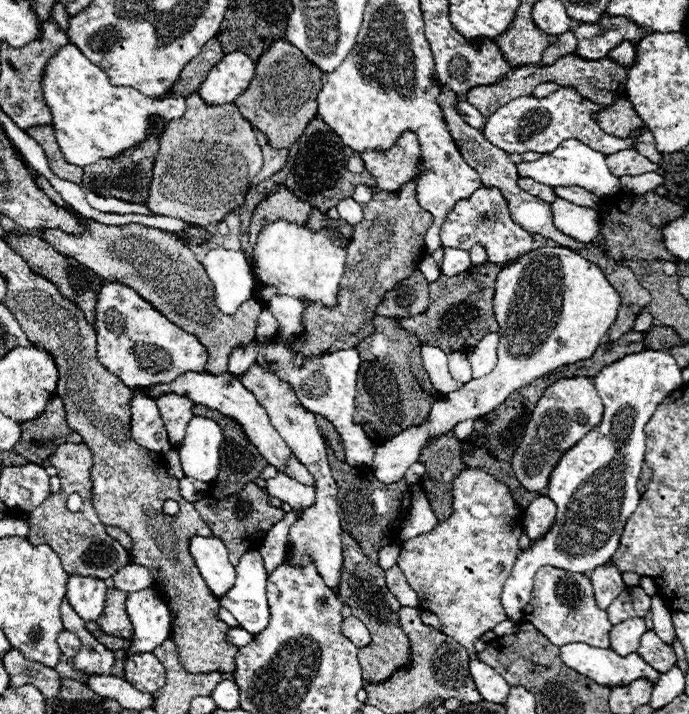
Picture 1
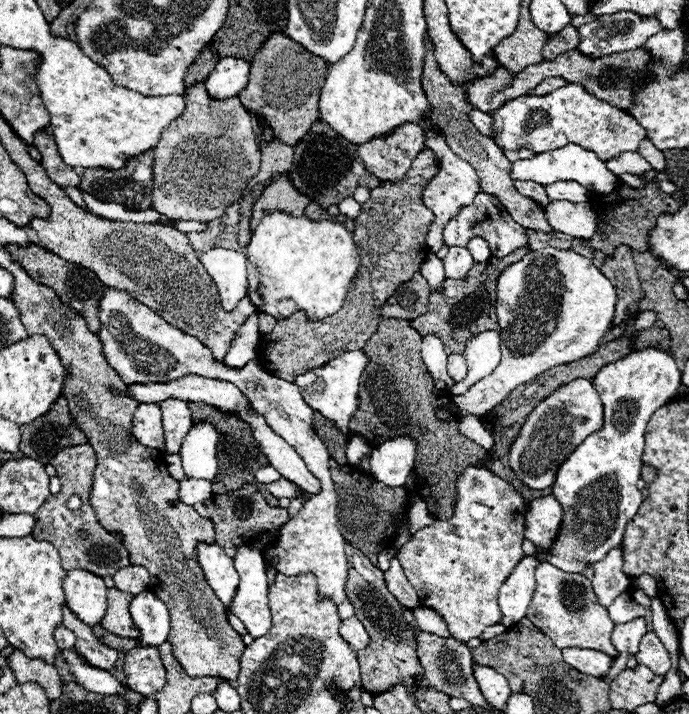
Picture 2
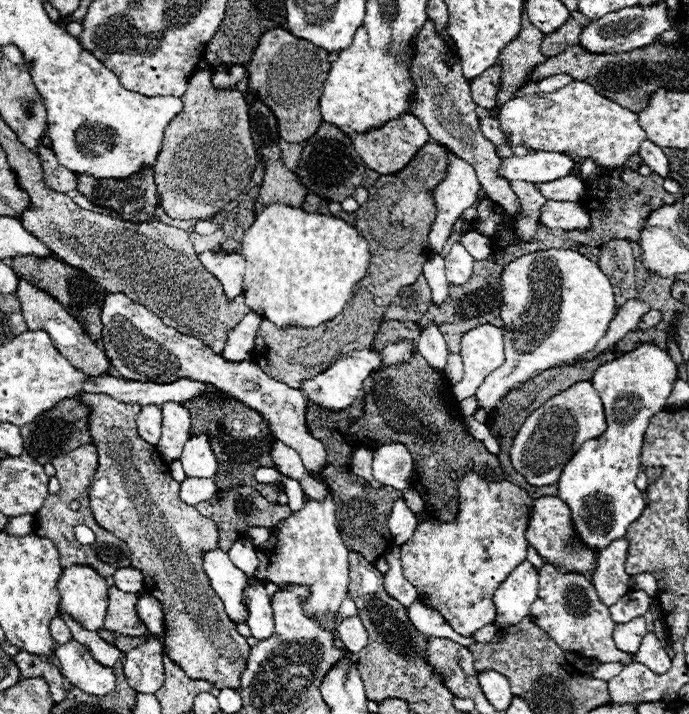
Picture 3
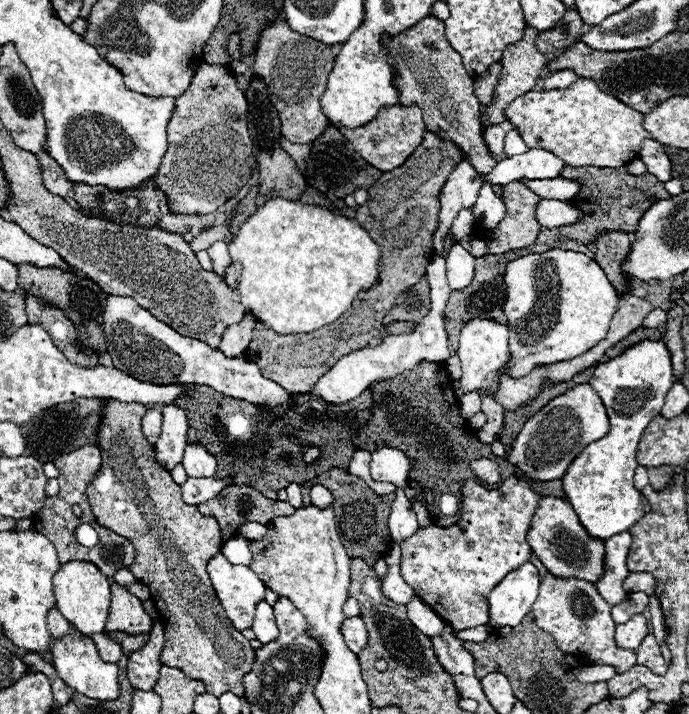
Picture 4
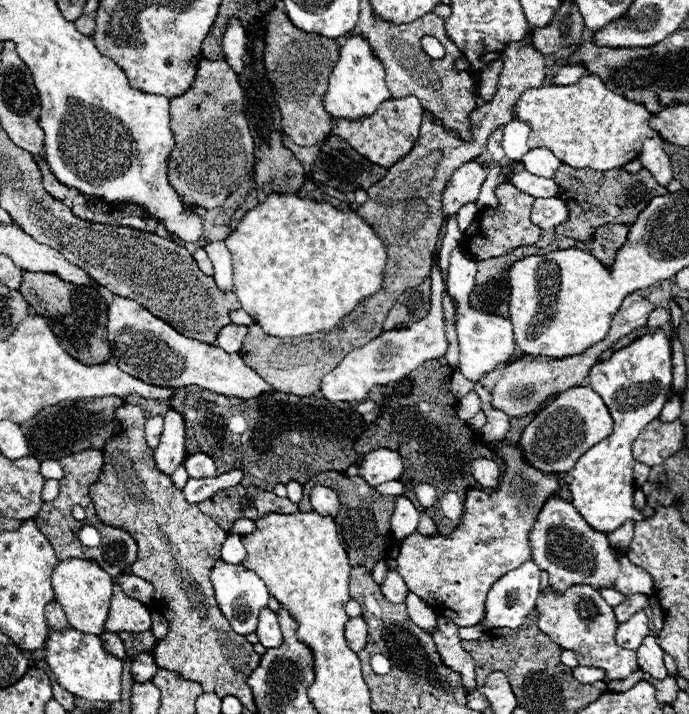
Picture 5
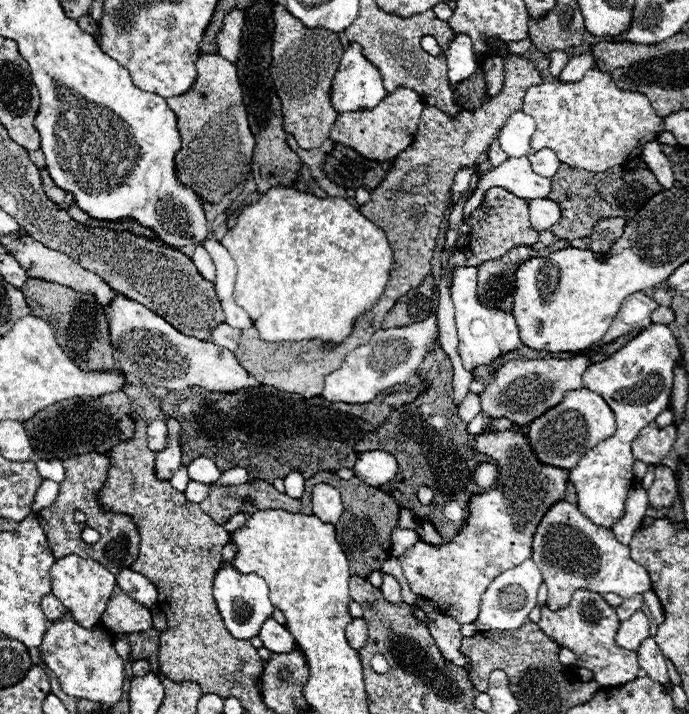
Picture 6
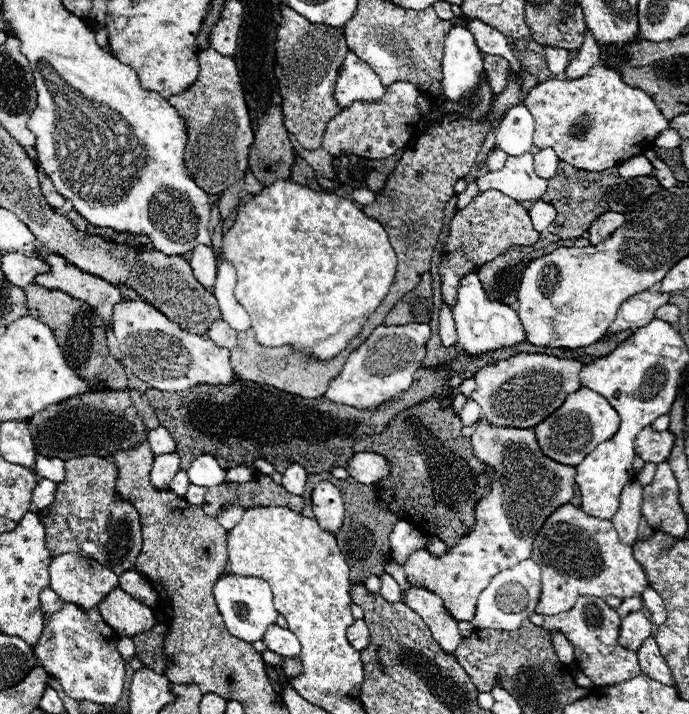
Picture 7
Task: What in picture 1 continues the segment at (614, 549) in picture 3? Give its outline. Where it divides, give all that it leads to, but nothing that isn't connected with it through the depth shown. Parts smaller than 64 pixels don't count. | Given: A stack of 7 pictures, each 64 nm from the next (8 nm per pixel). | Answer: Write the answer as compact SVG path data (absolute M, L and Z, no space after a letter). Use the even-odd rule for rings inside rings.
M610 560L596 566L590 580L594 586L596 602L598 602L598 606L602 606L602 610L606 610L610 606L610 602L626 590L626 584L622 580L622 572Z

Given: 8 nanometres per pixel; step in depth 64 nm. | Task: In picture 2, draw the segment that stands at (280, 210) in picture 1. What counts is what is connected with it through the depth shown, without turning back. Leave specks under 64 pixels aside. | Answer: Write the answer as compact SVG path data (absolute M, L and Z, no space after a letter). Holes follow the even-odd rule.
M278 174L268 180L268 184L262 192L262 198L256 200L254 210L252 210L250 230L254 230L254 226L260 222L262 214L268 214L270 210L286 210L290 214L304 214L306 204L308 204L308 196L298 192L286 174Z

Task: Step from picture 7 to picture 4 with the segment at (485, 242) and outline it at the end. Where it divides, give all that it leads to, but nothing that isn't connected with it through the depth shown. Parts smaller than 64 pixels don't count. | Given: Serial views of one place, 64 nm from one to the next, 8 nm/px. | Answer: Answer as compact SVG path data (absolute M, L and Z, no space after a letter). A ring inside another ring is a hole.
M510 182L506 186L502 186L502 202L506 206L506 216L498 222L496 228L492 230L482 230L480 226L474 226L472 234L476 238L484 238L486 242L486 254L504 254L508 250L516 250L516 248L524 248L528 244L534 244L538 238L538 232L542 230L540 224L536 222L536 204L540 202L540 196L532 194L530 190L526 190L526 186L520 186L520 182Z

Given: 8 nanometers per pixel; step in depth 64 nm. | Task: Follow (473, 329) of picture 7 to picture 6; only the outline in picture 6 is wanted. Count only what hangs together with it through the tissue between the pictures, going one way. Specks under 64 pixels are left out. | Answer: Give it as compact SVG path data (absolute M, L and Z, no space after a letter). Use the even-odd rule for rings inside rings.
M458 268L450 292L452 292L452 302L456 306L456 328L458 328L458 342L460 342L458 350L466 370L472 370L474 366L480 364L490 364L502 352L510 352L522 344L512 314L498 308L486 308L480 304L476 268Z

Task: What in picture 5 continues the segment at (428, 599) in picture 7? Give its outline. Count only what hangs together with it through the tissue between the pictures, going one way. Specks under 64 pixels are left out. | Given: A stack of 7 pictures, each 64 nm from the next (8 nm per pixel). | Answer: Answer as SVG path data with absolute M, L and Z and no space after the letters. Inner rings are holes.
M436 618L436 630L432 634L438 654L442 654L442 662L450 666L452 670L458 670L462 674L462 682L466 682L466 690L474 692L476 682L474 682L474 660L466 650L460 646L460 636L458 636L458 626L450 618Z

